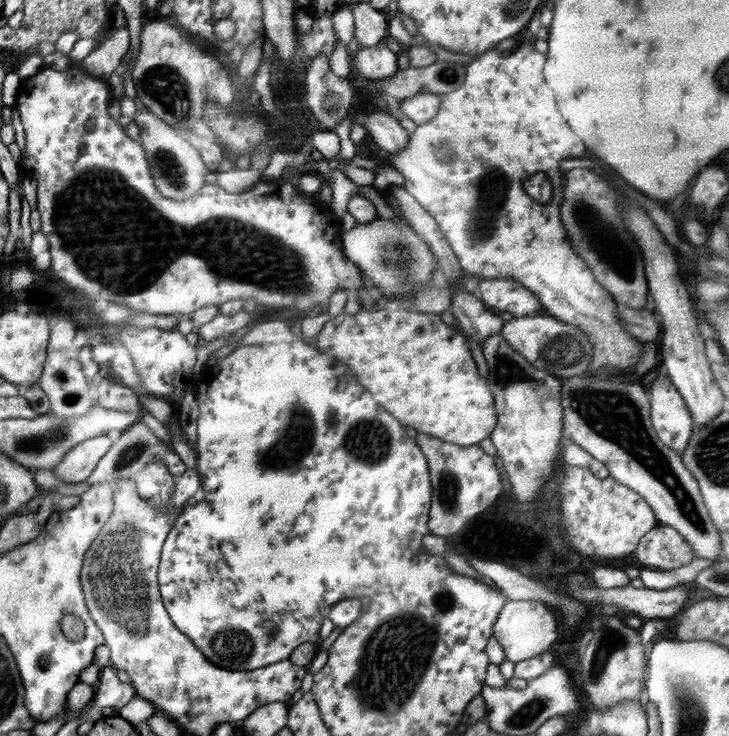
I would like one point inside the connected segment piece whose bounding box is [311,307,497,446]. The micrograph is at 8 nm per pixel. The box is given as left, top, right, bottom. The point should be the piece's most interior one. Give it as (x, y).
(426, 378)

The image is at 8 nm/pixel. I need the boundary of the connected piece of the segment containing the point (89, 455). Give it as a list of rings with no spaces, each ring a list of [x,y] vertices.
[[[107,435],[89,438],[69,450],[52,472],[62,481],[69,484],[84,482],[111,447]]]

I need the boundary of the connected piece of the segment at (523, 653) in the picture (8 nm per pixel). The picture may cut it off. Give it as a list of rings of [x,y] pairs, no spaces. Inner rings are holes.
[[[507,600],[494,623],[493,637],[504,649],[506,660],[517,663],[547,651],[558,636],[559,624],[556,613],[542,602]]]

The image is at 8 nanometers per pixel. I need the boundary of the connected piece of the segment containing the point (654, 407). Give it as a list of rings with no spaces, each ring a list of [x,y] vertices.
[[[660,374],[652,382],[648,400],[651,404],[651,423],[658,438],[681,456],[688,446],[690,429],[680,393],[666,376]]]

